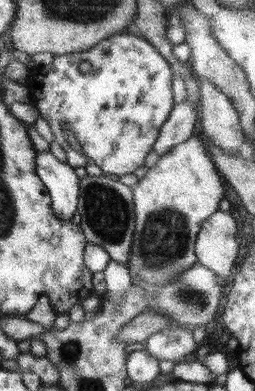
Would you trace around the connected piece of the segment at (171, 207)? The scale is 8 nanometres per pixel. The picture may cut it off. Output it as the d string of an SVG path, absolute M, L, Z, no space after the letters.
M195 134L161 155L131 192L135 230L127 269L131 279L140 277L158 287L197 263L197 233L204 221L219 210L224 186L203 138Z

